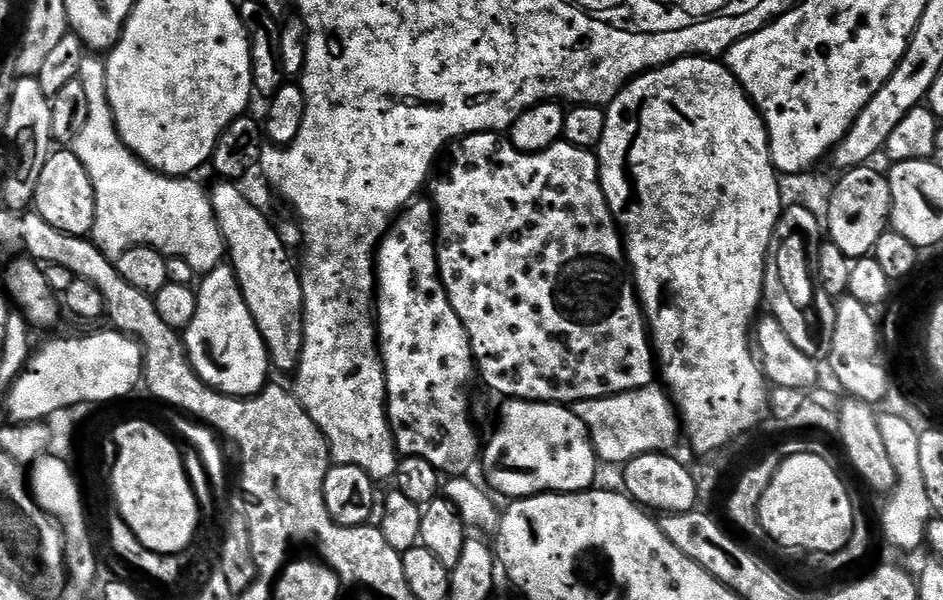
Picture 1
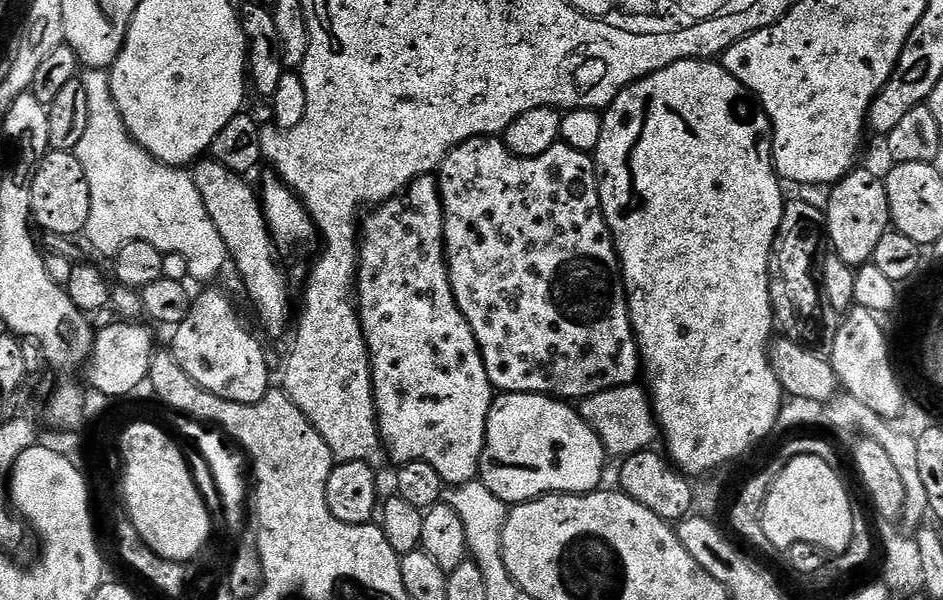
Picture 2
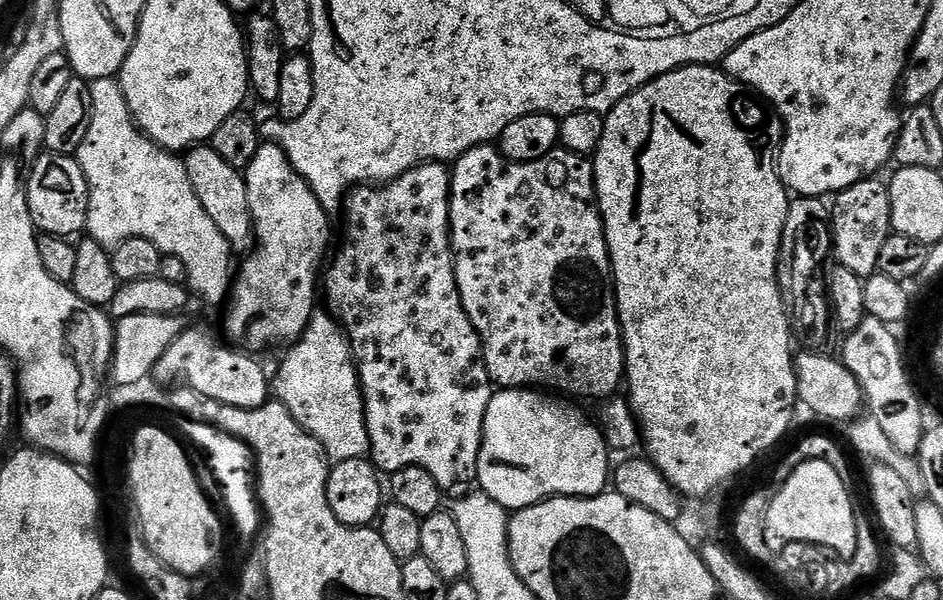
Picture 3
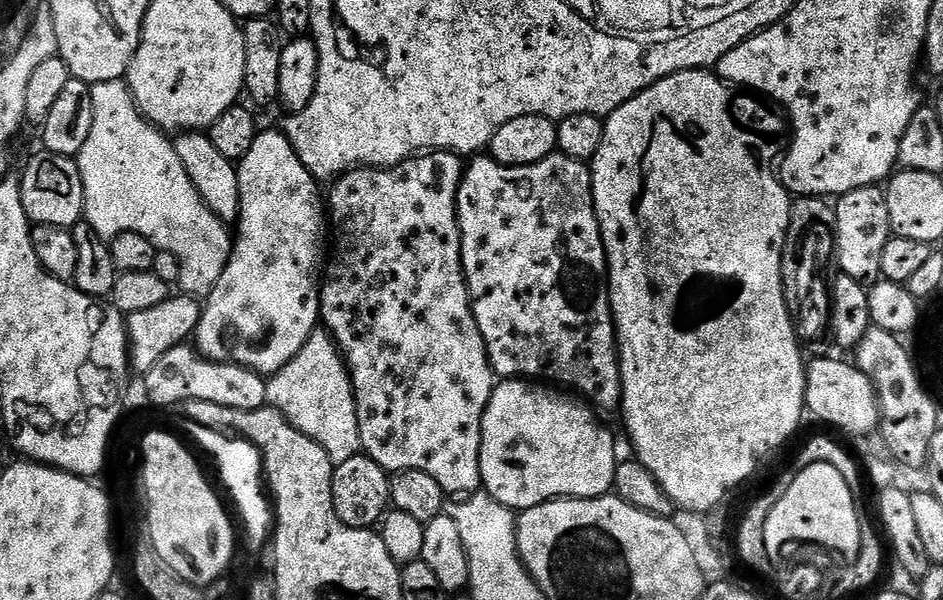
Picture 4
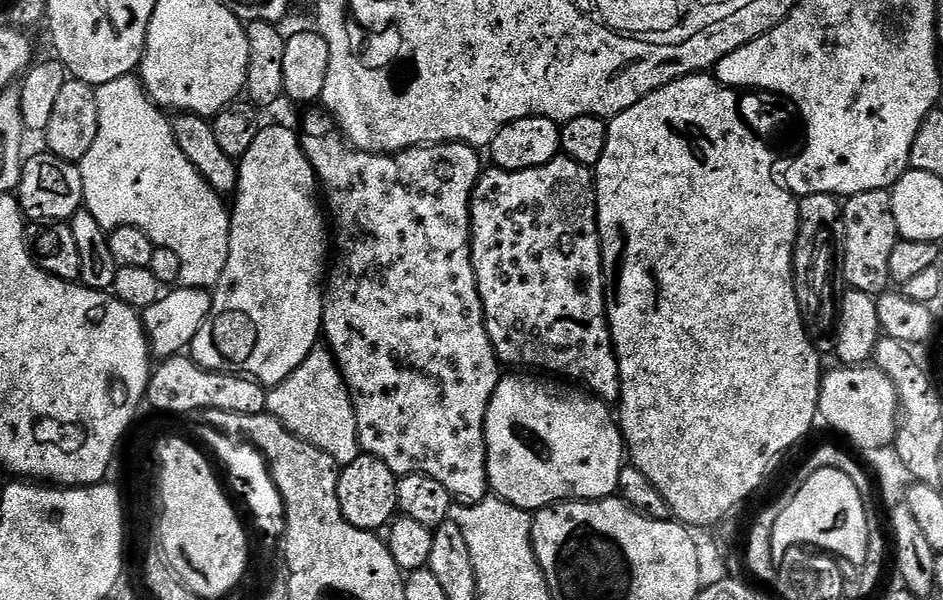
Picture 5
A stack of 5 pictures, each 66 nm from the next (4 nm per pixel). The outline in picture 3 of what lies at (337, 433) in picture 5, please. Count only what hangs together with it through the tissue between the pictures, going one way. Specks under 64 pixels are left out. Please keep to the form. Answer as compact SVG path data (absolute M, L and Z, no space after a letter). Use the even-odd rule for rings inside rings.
M327 311L313 312L303 336L287 349L284 361L280 364L276 376L271 377L270 392L273 397L322 446L329 461L341 464L347 460L362 460L369 455L366 414L364 413L364 395L360 389L360 375L356 373L356 362L352 358L352 345L344 335L343 328Z

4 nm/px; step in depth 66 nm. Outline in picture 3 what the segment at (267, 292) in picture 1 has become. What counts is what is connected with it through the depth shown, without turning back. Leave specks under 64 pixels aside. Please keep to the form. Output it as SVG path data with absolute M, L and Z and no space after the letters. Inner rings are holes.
M211 146L190 148L183 153L182 159L186 166L186 174L190 178L190 186L194 186L194 194L198 194L198 202L202 202L202 210L206 210L206 214L210 214L210 219L214 221L214 226L222 230L222 238L226 238L233 253L251 252L256 231L252 225L250 198L246 198L243 171L230 166L230 162L222 162L220 155Z

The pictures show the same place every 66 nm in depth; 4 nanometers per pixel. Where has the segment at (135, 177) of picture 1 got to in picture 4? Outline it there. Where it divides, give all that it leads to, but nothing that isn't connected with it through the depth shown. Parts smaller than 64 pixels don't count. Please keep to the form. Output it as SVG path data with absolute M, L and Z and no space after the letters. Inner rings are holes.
M123 79L98 82L91 85L91 89L92 101L94 102L94 126L90 126L90 138L86 138L86 146L82 146L82 150L74 157L76 165L79 166L80 173L82 174L82 186L84 187L83 219L99 236L111 238L118 234L126 234L127 232L142 234L142 238L146 238L159 251L174 254L174 258L178 258L180 263L179 291L193 298L207 298L214 290L214 286L218 286L218 278L222 278L222 270L226 270L226 262L232 253L234 240L230 235L229 225L219 220L202 202L198 190L194 190L194 182L190 182L190 174L186 174L186 166L182 166L181 160L178 159L175 143L165 133L161 132L160 129L148 123L148 120L138 110L138 106L132 97L132 91L128 89L127 83Z

